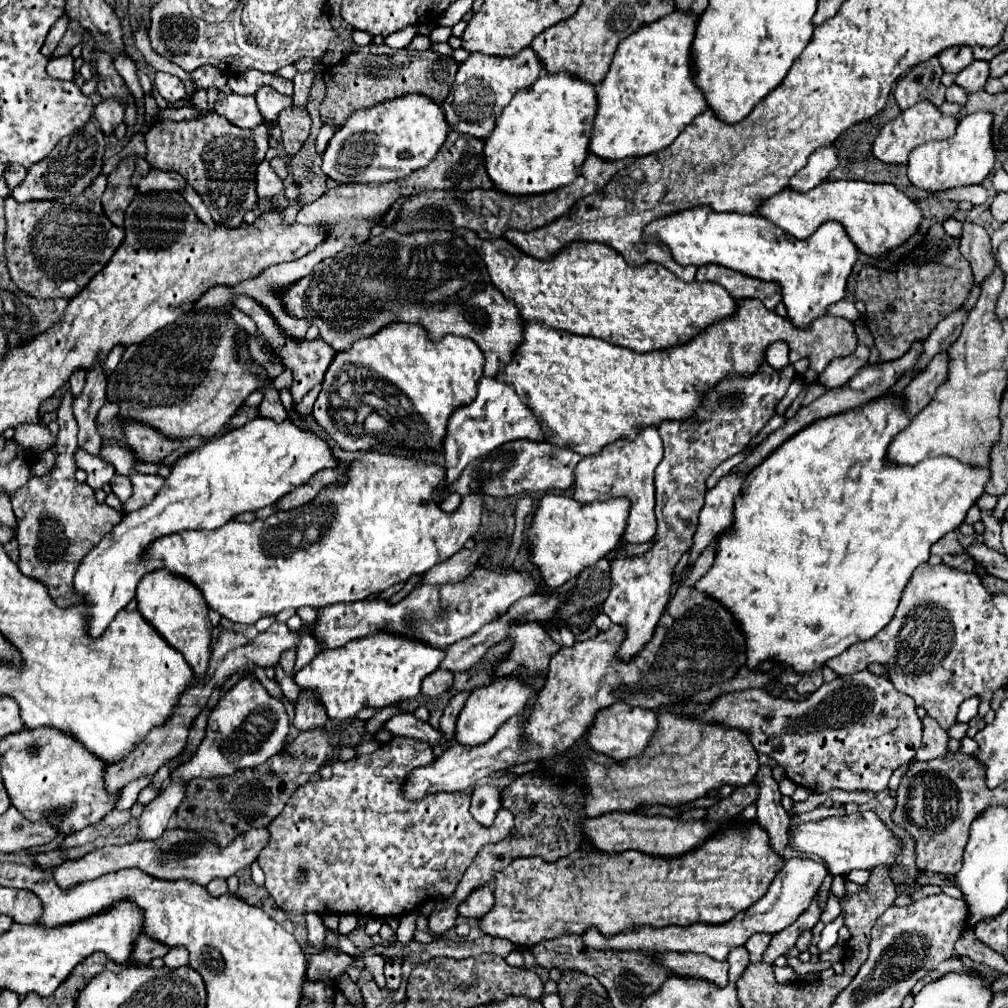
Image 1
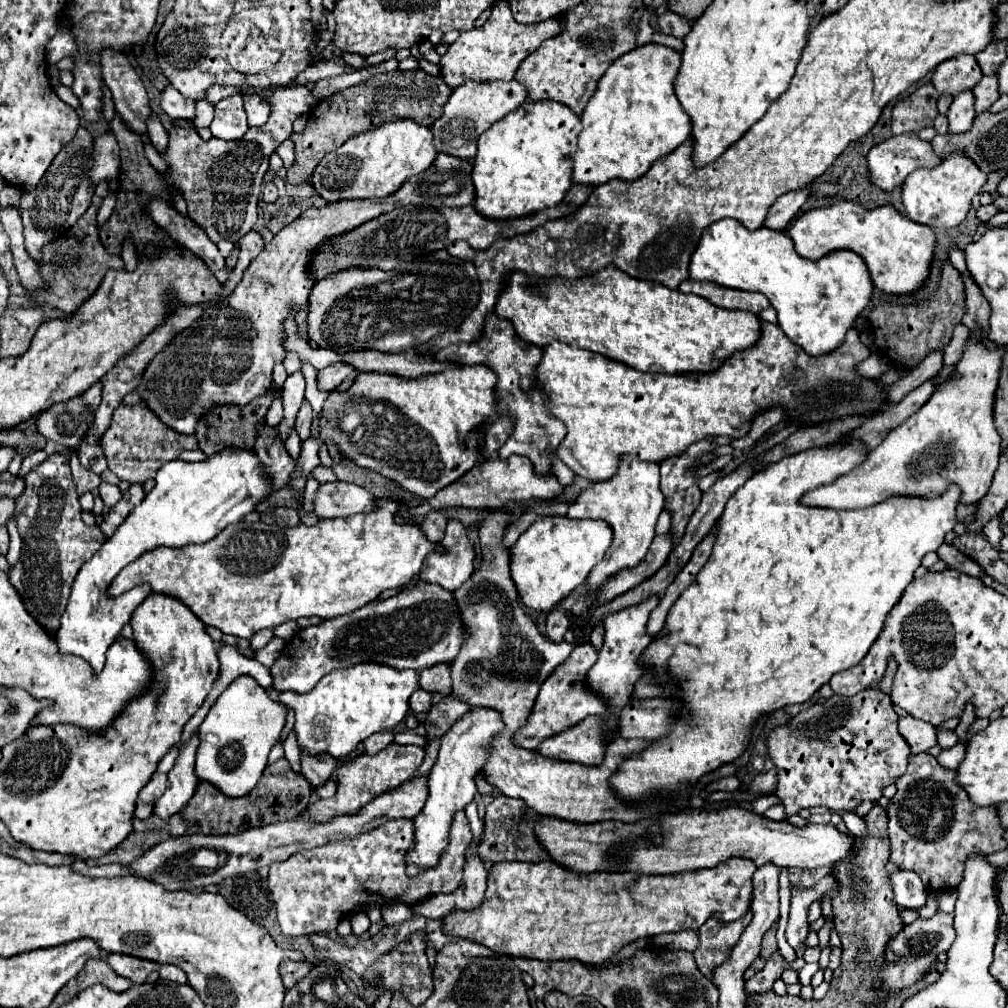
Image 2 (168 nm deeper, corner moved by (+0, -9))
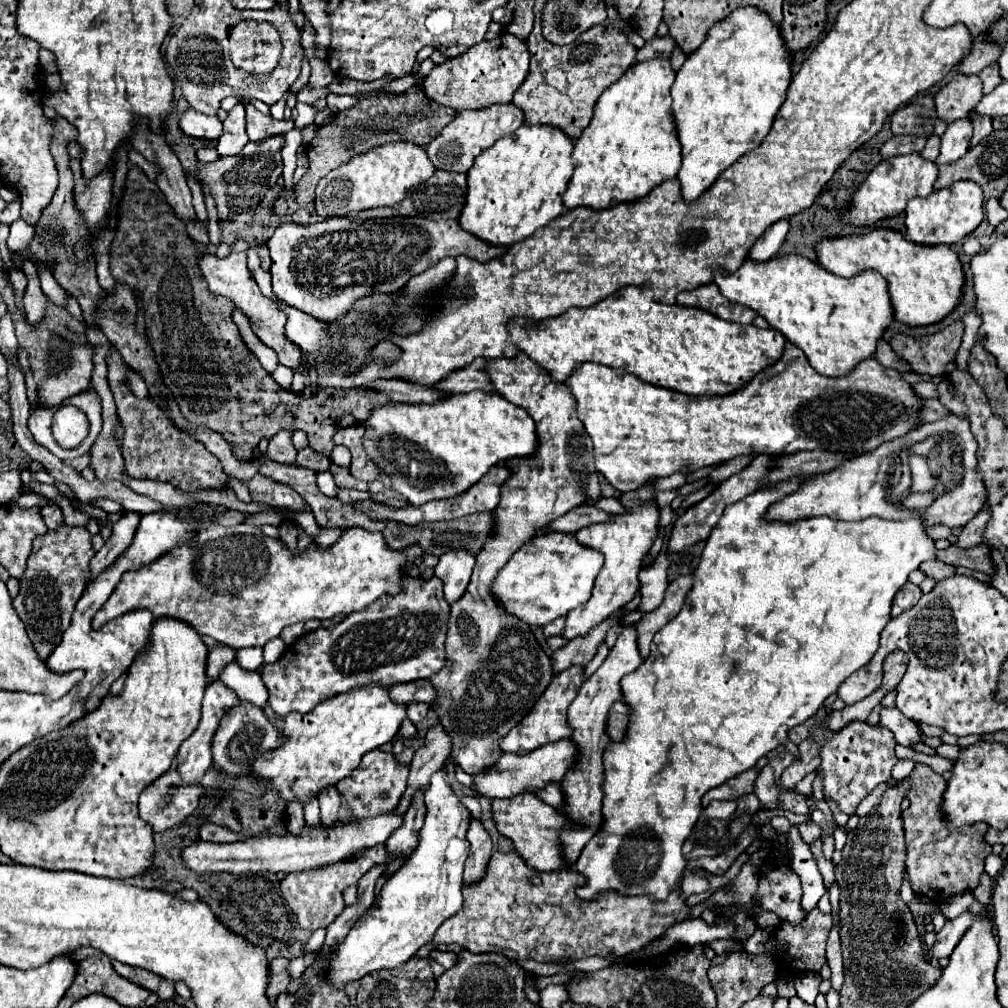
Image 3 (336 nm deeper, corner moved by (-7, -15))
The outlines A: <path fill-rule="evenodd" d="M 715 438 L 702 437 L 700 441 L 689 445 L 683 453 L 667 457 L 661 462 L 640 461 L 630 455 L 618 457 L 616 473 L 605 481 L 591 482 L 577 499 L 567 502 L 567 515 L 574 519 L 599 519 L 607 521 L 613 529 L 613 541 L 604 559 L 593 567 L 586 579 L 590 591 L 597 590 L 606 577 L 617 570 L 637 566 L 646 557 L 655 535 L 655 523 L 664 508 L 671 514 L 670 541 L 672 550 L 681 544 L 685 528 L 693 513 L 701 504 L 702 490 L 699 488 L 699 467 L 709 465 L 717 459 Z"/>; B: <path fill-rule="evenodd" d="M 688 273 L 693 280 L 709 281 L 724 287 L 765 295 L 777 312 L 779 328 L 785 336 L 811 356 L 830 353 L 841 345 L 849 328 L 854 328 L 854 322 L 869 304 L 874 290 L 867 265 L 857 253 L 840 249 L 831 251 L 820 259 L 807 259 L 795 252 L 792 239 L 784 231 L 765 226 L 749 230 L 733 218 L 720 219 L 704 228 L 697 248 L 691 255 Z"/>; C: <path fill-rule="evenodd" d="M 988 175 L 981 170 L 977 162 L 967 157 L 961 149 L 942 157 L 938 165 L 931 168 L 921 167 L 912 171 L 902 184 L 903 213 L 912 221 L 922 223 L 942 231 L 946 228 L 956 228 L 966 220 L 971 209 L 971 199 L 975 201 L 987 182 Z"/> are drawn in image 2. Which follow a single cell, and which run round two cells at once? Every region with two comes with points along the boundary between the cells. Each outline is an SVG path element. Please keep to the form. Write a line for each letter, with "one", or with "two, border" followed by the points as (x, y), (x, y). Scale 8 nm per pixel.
A: two, border (660, 462), (659, 490), (664, 500), (664, 507)
B: one
C: one

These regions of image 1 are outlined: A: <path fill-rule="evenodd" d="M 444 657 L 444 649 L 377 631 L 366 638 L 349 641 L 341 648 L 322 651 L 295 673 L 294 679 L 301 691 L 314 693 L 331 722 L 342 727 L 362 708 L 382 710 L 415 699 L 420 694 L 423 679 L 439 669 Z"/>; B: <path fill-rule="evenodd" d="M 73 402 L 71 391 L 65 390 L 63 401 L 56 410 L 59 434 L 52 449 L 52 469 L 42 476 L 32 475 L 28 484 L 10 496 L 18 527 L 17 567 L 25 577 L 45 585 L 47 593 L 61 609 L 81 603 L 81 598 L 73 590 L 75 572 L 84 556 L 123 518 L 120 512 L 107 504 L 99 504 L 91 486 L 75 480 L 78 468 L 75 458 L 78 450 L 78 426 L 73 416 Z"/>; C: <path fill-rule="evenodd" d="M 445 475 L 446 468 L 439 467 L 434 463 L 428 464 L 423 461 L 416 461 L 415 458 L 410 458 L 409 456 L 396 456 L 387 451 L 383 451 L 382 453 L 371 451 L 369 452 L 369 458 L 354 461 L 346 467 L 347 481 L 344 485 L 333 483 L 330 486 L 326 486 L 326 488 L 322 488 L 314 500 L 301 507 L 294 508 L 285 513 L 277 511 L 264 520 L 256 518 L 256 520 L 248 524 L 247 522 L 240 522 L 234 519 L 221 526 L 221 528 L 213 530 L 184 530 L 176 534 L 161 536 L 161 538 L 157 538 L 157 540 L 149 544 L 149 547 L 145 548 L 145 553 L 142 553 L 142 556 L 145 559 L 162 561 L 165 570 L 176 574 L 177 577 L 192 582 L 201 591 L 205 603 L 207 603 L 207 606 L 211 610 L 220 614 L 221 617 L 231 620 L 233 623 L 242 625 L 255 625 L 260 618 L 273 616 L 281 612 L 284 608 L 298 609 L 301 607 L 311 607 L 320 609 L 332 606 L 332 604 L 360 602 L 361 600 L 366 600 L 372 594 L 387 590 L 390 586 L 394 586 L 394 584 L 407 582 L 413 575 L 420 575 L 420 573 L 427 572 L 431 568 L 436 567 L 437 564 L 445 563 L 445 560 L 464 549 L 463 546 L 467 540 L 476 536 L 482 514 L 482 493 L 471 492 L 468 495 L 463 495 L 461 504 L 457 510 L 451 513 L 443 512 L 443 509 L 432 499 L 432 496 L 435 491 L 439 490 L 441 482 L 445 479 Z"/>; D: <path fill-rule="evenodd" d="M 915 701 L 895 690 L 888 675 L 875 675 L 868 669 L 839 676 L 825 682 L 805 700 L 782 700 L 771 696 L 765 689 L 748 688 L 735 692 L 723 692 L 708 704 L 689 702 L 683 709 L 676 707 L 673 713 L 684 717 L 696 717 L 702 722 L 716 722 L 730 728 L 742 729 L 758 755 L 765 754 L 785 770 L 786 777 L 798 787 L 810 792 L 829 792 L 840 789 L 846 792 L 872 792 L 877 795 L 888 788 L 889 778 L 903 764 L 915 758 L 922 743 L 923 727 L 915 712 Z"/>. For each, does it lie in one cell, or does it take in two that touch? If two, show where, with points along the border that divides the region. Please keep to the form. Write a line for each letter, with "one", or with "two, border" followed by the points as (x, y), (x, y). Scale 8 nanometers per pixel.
A: one
B: one
C: one
D: one

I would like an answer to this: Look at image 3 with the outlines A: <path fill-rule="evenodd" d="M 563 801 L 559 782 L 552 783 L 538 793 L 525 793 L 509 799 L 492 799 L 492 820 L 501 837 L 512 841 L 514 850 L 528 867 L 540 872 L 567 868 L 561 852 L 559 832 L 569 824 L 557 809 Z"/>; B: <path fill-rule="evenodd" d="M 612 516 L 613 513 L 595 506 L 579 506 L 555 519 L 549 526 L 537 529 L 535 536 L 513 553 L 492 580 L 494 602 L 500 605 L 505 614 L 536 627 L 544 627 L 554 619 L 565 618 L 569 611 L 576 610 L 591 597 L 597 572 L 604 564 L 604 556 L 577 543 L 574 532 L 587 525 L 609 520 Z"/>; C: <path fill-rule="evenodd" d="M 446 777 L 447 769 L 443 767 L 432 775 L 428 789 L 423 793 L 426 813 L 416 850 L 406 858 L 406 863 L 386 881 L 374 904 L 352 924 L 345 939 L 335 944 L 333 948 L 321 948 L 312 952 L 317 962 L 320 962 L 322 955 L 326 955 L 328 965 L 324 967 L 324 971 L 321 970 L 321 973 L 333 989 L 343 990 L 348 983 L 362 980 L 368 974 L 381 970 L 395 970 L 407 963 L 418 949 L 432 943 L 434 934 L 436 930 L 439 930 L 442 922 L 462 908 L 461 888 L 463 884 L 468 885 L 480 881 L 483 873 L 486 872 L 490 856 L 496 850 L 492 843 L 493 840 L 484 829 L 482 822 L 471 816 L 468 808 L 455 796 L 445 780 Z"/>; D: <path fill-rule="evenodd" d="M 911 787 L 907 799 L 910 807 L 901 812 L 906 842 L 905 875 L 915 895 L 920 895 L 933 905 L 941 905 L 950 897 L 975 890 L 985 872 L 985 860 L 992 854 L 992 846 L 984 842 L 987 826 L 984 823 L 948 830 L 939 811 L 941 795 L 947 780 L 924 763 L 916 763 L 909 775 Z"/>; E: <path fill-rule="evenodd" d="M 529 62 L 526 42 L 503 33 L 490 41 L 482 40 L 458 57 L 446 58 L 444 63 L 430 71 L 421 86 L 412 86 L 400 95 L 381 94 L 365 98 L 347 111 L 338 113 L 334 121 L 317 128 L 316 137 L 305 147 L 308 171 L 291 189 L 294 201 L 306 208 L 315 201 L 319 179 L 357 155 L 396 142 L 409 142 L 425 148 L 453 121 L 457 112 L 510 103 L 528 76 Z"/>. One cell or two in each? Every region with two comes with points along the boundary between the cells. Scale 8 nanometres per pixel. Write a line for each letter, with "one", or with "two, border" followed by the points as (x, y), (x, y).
A: two, border (535, 793), (545, 802), (556, 810)
B: two, border (536, 533), (541, 534), (554, 530), (573, 533)
C: two, border (471, 816), (465, 830), (468, 853), (463, 866), (463, 883)
D: one
E: two, border (421, 86), (428, 99), (438, 105), (449, 106), (457, 111)

